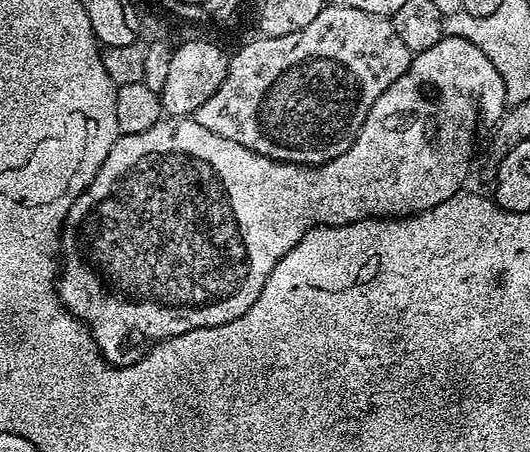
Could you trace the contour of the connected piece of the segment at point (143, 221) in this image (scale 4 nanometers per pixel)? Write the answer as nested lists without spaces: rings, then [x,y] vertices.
[[[445,36],[435,46],[431,46],[431,50],[416,53],[408,70],[395,78],[395,82],[391,82],[391,86],[387,86],[387,90],[383,90],[379,98],[375,98],[375,106],[371,106],[363,126],[348,147],[338,151],[332,159],[316,166],[282,162],[270,155],[261,156],[252,147],[248,148],[248,143],[223,138],[207,130],[207,126],[199,126],[195,118],[162,118],[155,126],[139,134],[118,135],[106,160],[68,205],[63,223],[65,229],[59,236],[60,251],[65,251],[65,265],[60,265],[59,279],[56,281],[62,305],[77,319],[85,321],[93,339],[97,341],[97,347],[101,349],[101,355],[114,366],[136,364],[151,342],[169,340],[172,336],[187,334],[191,330],[231,322],[255,304],[255,298],[259,298],[271,270],[275,270],[279,261],[301,241],[303,234],[310,228],[322,224],[350,224],[356,220],[374,218],[408,218],[456,196],[462,187],[461,179],[465,176],[465,159],[469,156],[469,135],[473,132],[476,108],[481,111],[482,118],[489,126],[496,125],[507,111],[504,82],[492,62],[485,57],[483,50],[476,48],[463,37]]]

